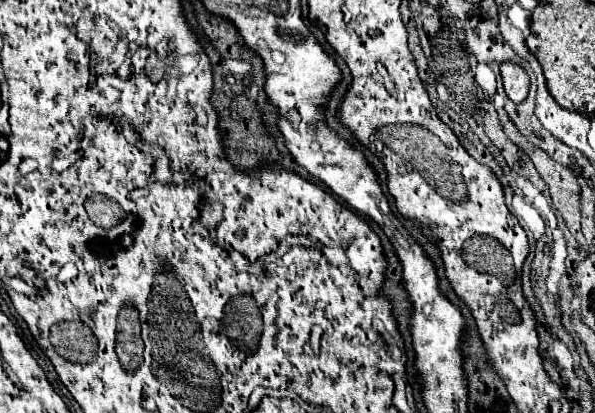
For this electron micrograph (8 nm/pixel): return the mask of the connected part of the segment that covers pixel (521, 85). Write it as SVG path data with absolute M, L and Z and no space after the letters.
M502 63L500 71L502 71L502 81L504 81L506 95L514 103L524 101L526 95L528 95L528 87L530 87L526 71L520 65L516 65L516 63Z

